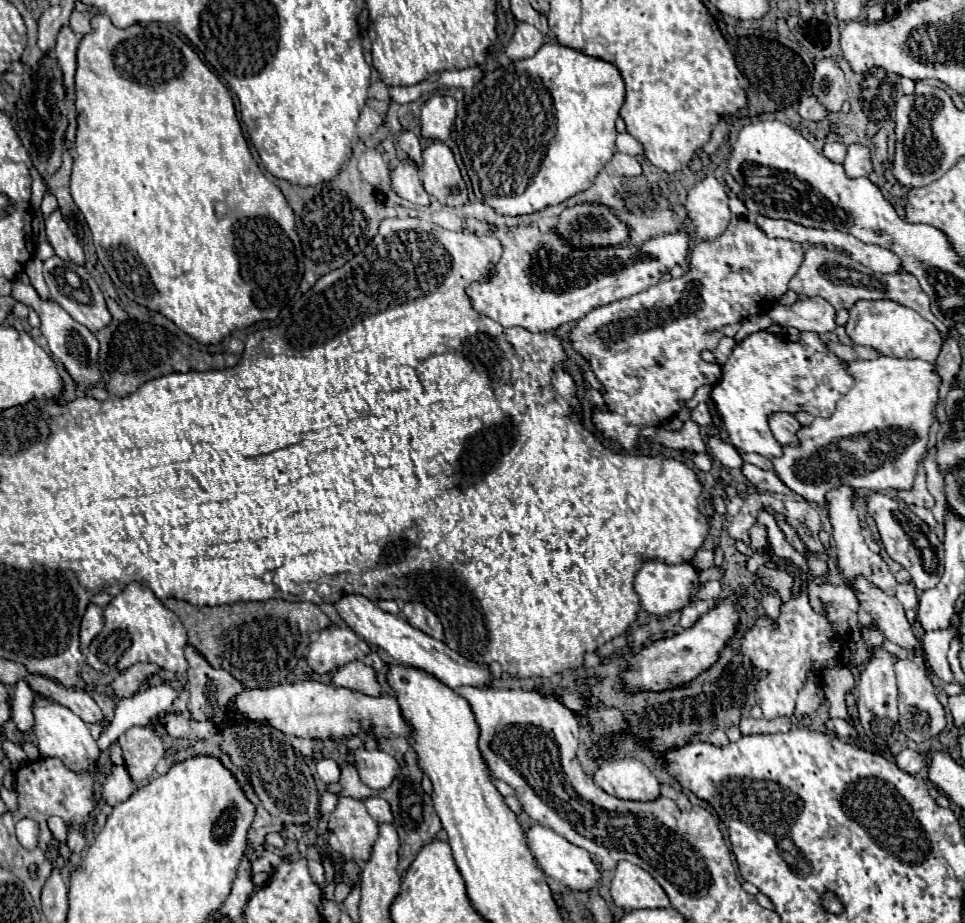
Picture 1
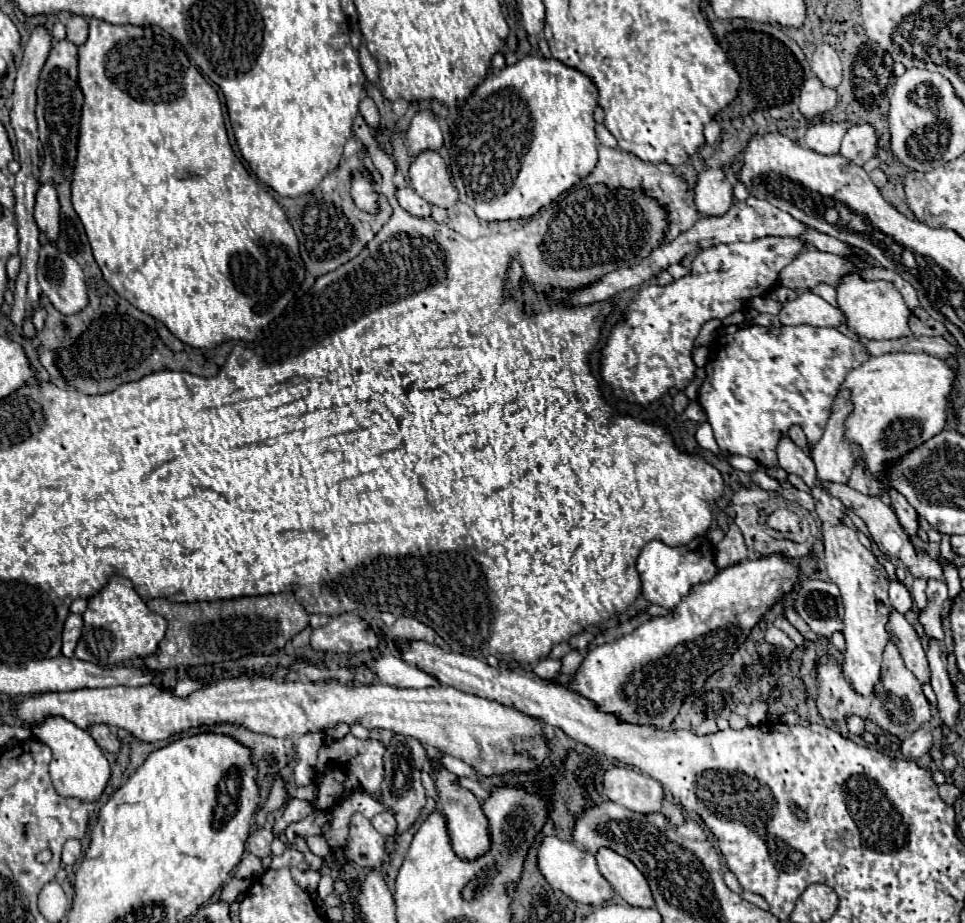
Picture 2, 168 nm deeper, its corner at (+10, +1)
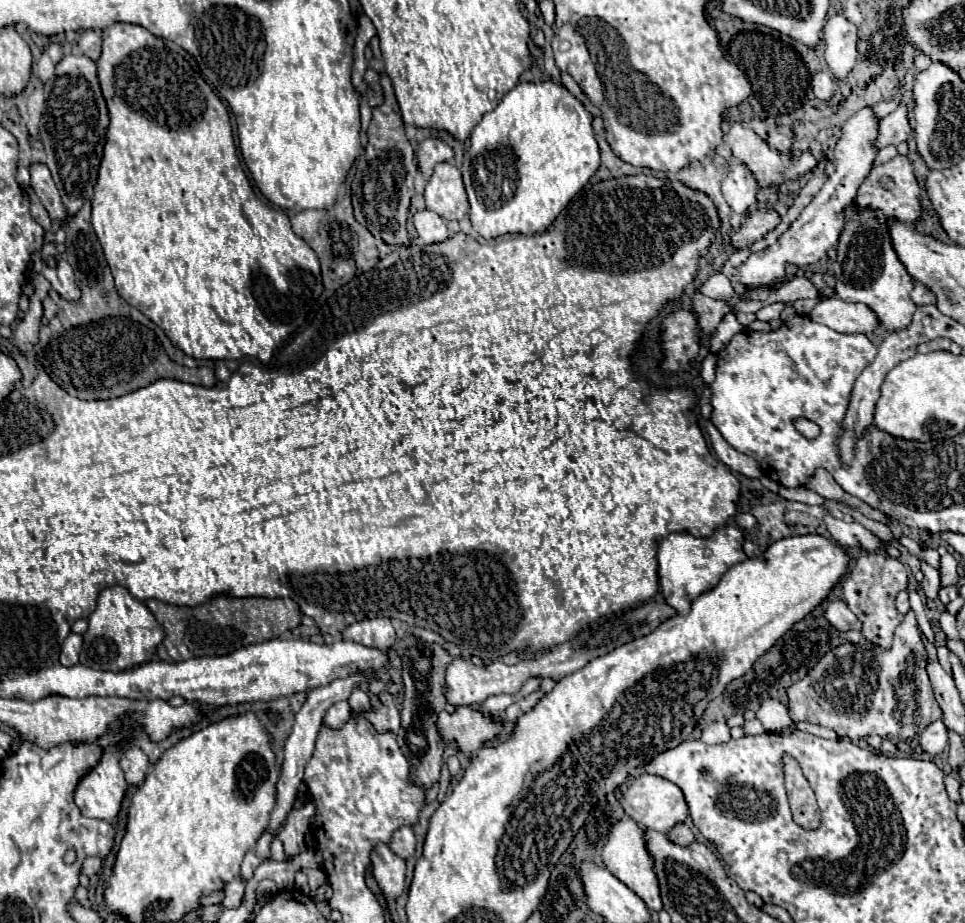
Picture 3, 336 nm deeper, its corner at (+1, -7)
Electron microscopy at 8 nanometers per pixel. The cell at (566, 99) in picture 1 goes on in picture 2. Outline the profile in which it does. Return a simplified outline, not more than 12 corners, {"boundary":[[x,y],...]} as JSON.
{"boundary":[[541,53],[447,121],[459,195],[531,217],[595,169],[591,77]]}

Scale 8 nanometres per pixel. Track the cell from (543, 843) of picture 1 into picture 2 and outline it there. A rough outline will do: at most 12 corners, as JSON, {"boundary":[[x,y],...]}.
{"boundary":[[545,837],[537,867],[553,889],[577,903],[615,895],[595,857]]}

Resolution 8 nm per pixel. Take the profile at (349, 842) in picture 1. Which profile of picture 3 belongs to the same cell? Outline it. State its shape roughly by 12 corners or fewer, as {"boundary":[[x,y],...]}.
{"boundary":[[388,845],[372,851],[372,873],[388,899],[402,895],[406,861]]}

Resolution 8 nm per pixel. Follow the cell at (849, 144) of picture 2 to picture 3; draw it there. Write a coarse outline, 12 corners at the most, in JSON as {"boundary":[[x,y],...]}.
{"boundary":[[908,109],[882,119],[876,147],[898,145],[910,133]]}

